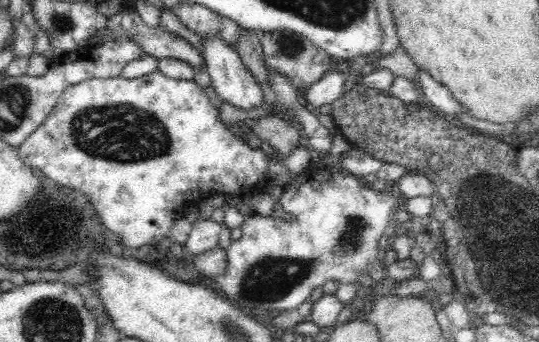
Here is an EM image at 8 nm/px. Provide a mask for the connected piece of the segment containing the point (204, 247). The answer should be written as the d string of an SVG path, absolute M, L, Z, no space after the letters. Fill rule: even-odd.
M210 218L195 221L184 246L187 257L192 260L195 256L201 256L218 248L221 226L222 223L212 221Z

